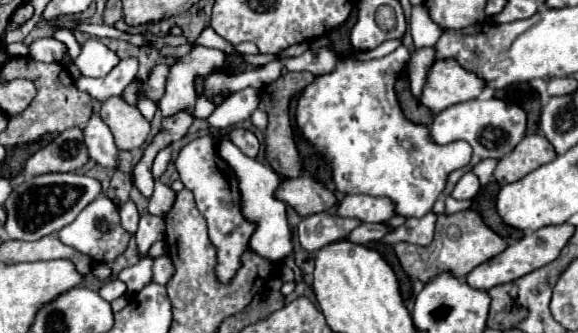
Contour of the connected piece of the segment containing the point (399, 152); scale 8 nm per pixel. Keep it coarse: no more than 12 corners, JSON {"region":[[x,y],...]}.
{"region":[[411,53],[345,59],[295,123],[337,191],[423,217],[465,141],[437,145],[403,115]]}

